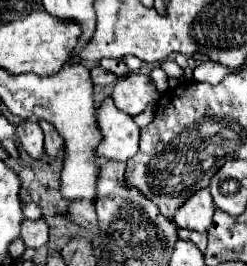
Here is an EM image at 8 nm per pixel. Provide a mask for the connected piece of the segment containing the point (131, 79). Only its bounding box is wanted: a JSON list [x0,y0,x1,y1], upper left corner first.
[110,74,160,116]

